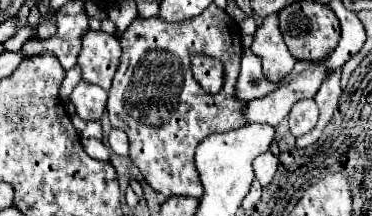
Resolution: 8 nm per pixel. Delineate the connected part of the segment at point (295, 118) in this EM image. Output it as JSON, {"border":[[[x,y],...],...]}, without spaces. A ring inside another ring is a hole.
{"border":[[[313,98],[299,100],[289,112],[289,128],[295,136],[303,136],[317,124],[317,104]]]}

